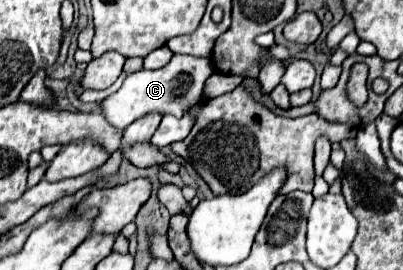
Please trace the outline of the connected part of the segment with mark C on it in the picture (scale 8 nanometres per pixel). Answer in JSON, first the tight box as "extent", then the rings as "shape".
{"extent":[101,54,215,130],"shape":[[[175,54],[171,62],[159,70],[139,70],[129,74],[123,86],[101,102],[101,114],[117,130],[125,130],[133,120],[139,120],[141,116],[147,116],[151,112],[183,116],[183,112],[187,112],[191,106],[195,106],[201,100],[203,84],[213,72],[215,70],[211,58]]]}

